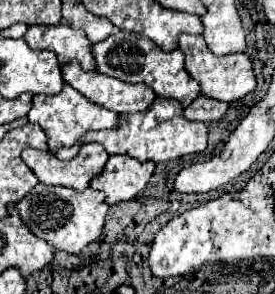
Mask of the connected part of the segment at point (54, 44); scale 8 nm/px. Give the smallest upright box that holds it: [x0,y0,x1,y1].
[25,25,95,71]

